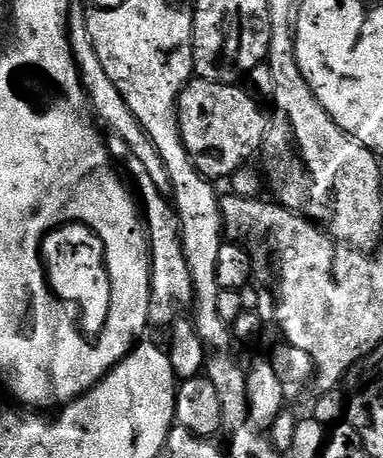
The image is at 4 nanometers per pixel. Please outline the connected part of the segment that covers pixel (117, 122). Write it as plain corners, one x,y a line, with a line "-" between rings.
71,20
68,32
70,49
74,53
74,62
78,65
78,74
82,76
82,86
92,104
97,120
103,126
106,124
111,129
109,132
113,136
124,139
124,143
128,143
129,156
138,161
140,167
144,167
144,171
148,171
148,176
152,179
152,183
156,183
160,192
167,195
172,194
172,178
168,175
168,167
164,167
164,159
160,159
160,151
156,151
152,139
148,139
148,135
144,131
144,127
140,127
136,115
132,115
132,111
128,111
128,103
124,103
124,95
120,95
120,91
116,91
116,83
112,83
110,76
104,71
104,66
100,63
99,56
96,55
96,43
92,43
92,35
88,35
86,30
85,20

